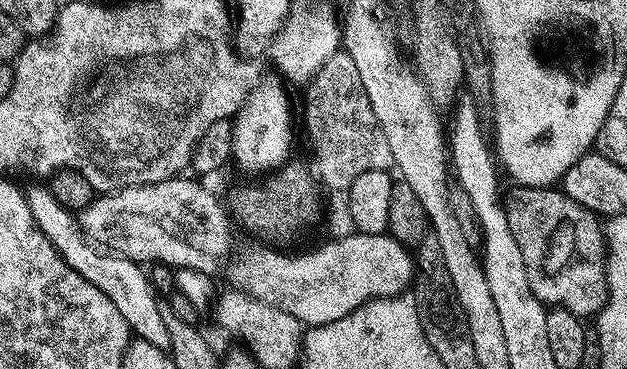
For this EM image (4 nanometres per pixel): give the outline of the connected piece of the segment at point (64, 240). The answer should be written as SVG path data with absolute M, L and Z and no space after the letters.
M49 188L29 190L26 193L26 202L32 211L32 219L36 219L36 223L62 258L80 275L84 275L84 279L88 279L94 287L100 287L100 291L104 291L104 295L108 295L112 303L116 303L116 311L124 315L133 336L139 341L152 343L152 347L169 350L168 330L157 307L160 297L151 285L147 270L137 261L129 261L117 253L99 251L95 248L83 237L82 230L76 224L75 214L69 209L60 207L56 199L52 199Z

